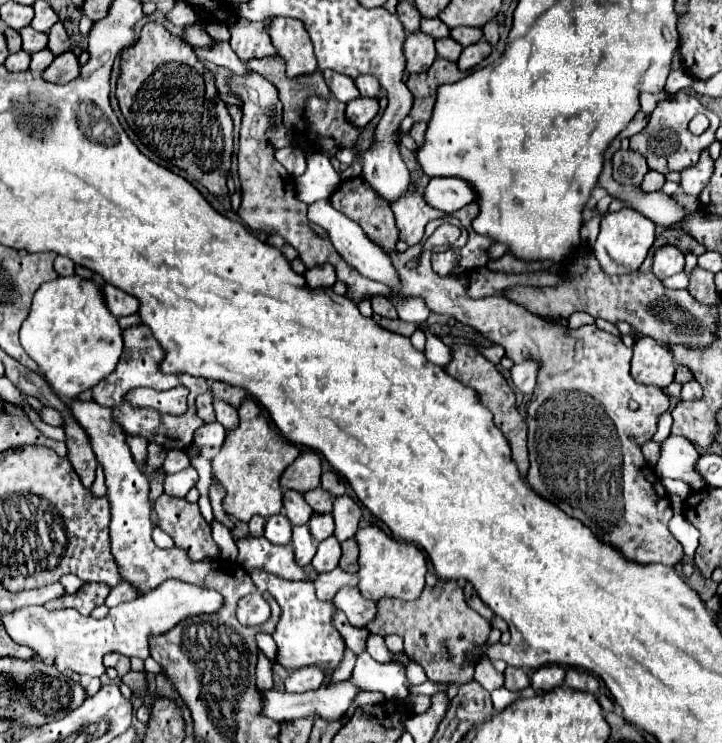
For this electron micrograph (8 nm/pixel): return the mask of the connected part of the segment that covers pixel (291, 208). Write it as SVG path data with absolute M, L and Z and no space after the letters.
M248 72L244 76L228 76L226 84L228 84L230 92L236 94L236 98L240 98L240 102L242 102L242 128L240 128L240 150L238 150L238 178L240 178L240 192L242 192L242 204L240 204L238 216L242 218L242 222L254 232L282 236L290 246L296 248L296 252L298 252L300 260L306 264L306 268L320 266L324 262L332 264L336 268L338 280L348 286L346 298L354 300L356 304L360 304L360 300L372 298L372 296L394 298L392 288L388 288L386 284L368 280L362 274L358 274L354 268L350 268L344 262L344 258L336 252L336 248L328 240L326 232L322 232L316 226L310 228L310 222L306 218L308 206L296 198L294 178L288 176L284 166L276 162L276 158L274 158L276 148L270 144L270 140L266 136L268 130L282 126L284 106L278 98L276 86L256 72Z

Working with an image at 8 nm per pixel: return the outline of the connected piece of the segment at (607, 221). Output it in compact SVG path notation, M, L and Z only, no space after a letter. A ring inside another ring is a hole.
M622 208L618 212L608 212L602 218L600 224L600 234L598 240L592 248L596 260L600 262L600 268L606 274L630 274L636 272L640 268L640 264L644 262L650 246L654 244L654 222L648 220L644 214L632 210L632 208Z

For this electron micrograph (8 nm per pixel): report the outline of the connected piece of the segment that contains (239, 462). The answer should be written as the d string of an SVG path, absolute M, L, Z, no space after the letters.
M246 398L240 404L238 414L240 426L226 434L220 452L212 460L212 476L226 492L222 500L224 512L242 522L248 522L254 514L268 518L282 510L282 490L278 480L280 474L298 458L300 450L278 436L266 412L252 398Z

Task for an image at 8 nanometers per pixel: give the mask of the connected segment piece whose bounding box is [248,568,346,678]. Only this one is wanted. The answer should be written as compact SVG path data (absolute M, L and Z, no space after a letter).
M258 568L248 570L248 574L254 580L256 588L272 592L272 596L276 598L276 602L282 608L280 624L276 626L276 632L272 634L272 638L278 644L276 662L290 670L298 670L304 666L318 666L318 668L322 668L326 678L330 678L334 674L334 670L340 666L344 650L346 650L344 638L340 636L340 632L336 630L336 626L332 622L334 612L336 612L334 602L318 600L314 594L312 582L284 580L284 578L272 576L264 570L258 570Z

